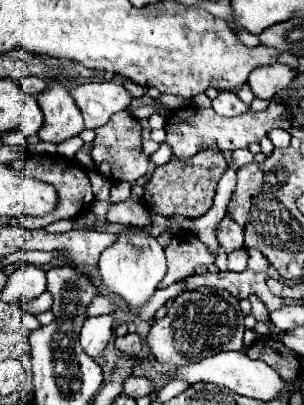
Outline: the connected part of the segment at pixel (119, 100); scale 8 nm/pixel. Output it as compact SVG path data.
M93 81L71 89L71 95L77 107L83 113L85 129L97 129L117 113L125 111L135 99L121 83L117 81Z

